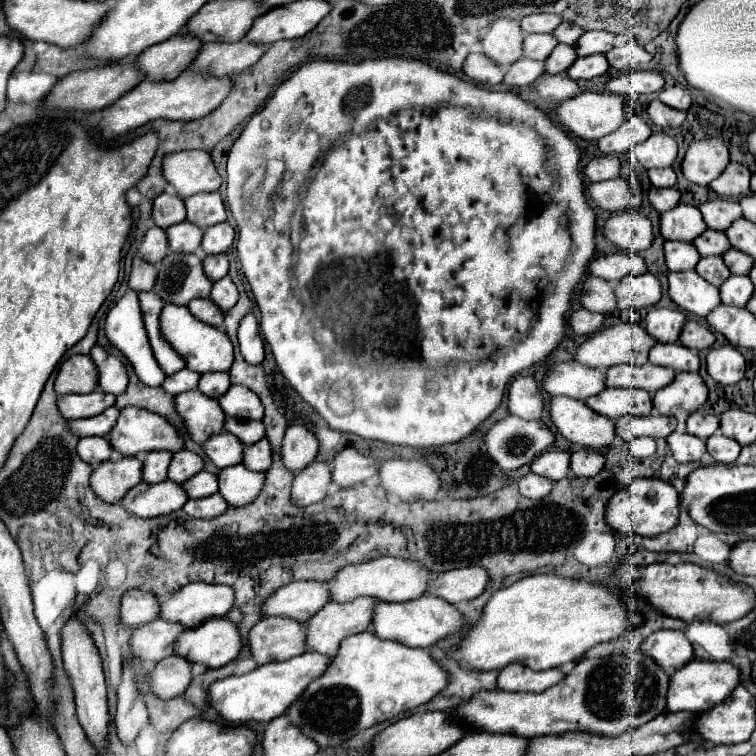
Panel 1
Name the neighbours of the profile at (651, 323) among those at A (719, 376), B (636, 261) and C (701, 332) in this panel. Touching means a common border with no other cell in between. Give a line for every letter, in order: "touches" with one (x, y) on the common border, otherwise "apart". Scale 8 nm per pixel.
A: apart
B: apart
C: touches (682, 328)

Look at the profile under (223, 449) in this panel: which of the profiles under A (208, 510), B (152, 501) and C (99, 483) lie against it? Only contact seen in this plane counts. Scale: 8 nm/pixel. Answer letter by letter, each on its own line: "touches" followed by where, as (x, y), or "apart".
A: apart
B: apart
C: apart

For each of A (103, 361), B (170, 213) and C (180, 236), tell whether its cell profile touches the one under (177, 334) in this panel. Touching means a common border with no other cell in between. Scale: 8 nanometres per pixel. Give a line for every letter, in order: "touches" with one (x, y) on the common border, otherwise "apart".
A: apart
B: apart
C: apart

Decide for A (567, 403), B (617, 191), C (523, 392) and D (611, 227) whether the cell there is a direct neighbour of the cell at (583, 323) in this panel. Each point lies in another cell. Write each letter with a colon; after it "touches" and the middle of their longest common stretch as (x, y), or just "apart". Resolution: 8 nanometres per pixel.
A: apart
B: apart
C: apart
D: apart

